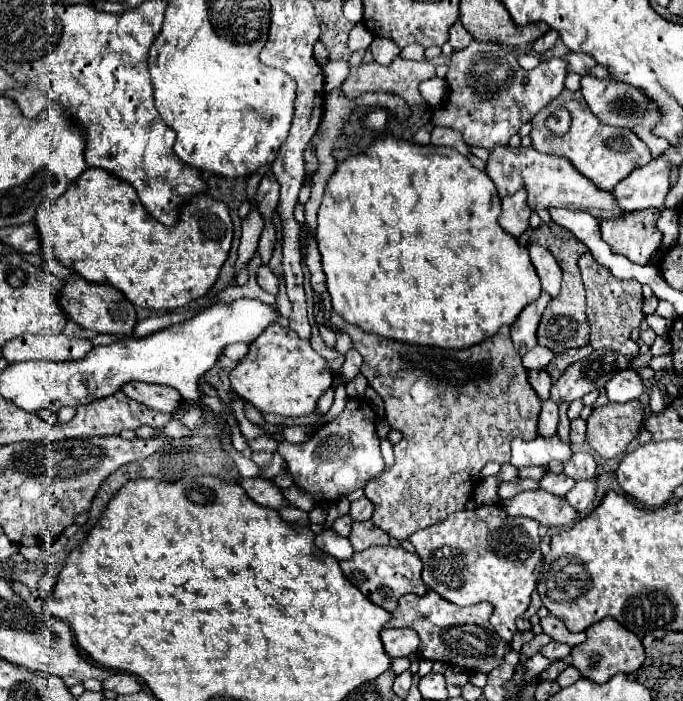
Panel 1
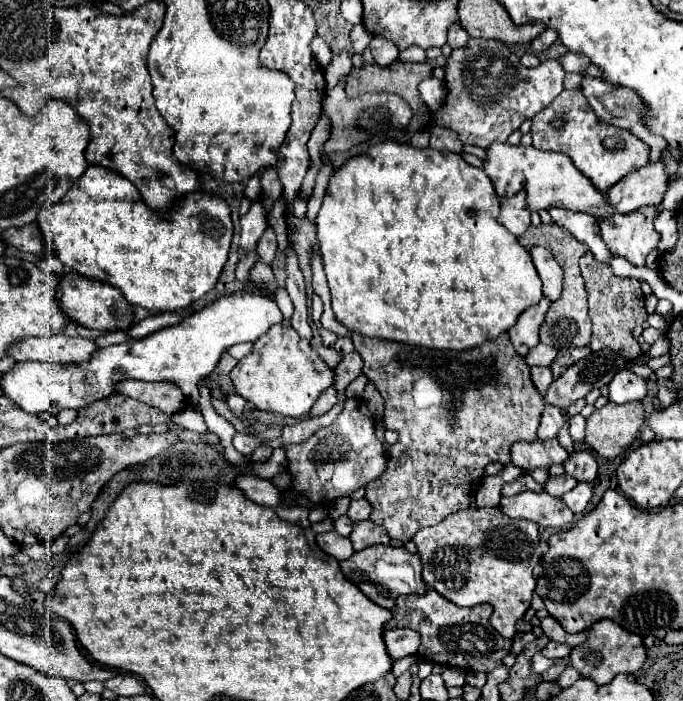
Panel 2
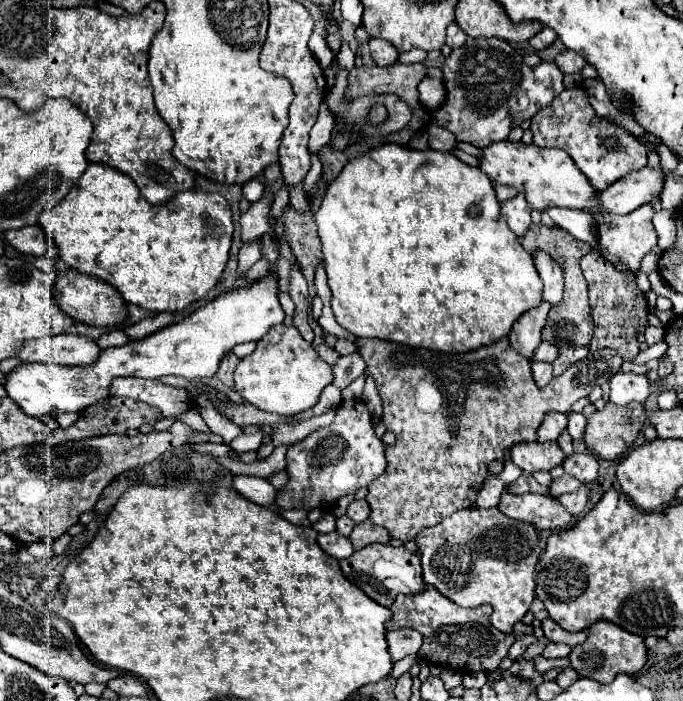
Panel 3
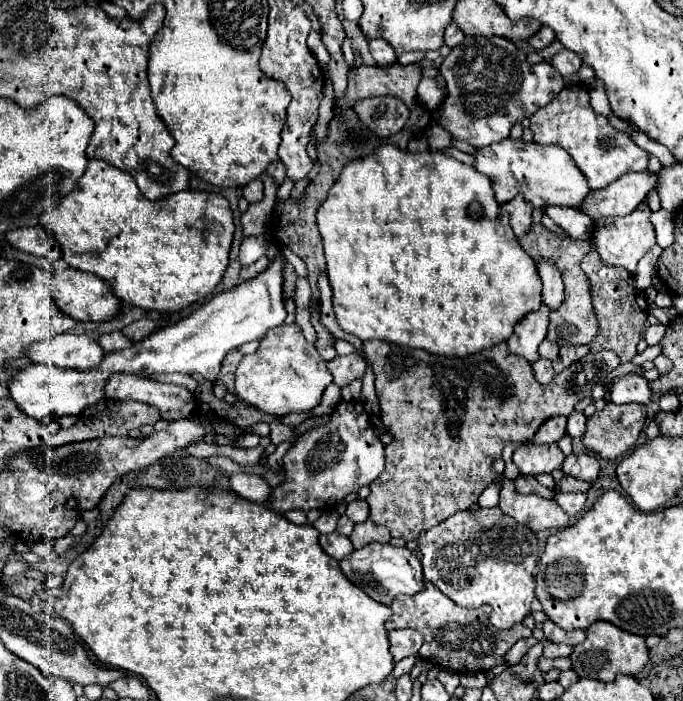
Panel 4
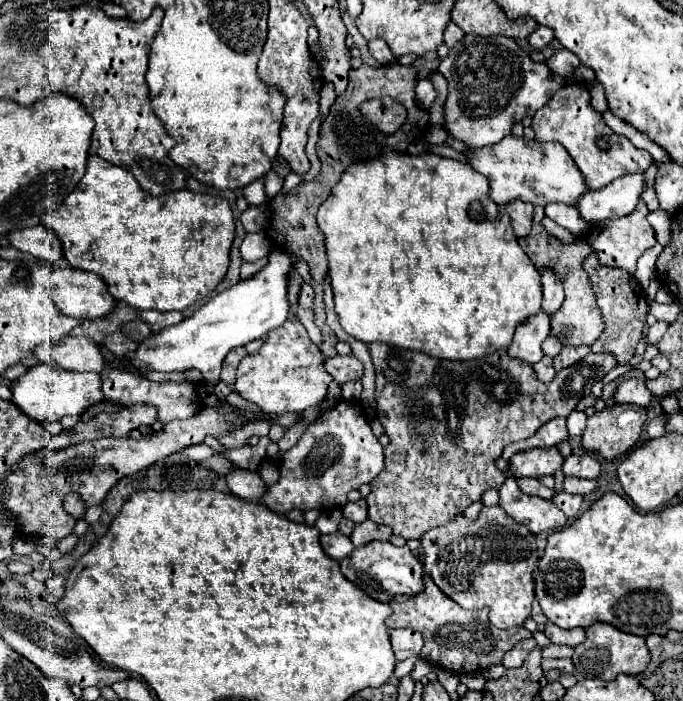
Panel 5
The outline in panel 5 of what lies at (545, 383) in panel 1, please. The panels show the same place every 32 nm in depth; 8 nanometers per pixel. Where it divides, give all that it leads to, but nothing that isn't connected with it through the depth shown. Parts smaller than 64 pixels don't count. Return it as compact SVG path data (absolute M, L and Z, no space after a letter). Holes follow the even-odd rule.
M544 356L540 362L534 364L534 372L536 372L536 378L540 382L550 382L556 376L556 370L554 370L552 360L548 356Z

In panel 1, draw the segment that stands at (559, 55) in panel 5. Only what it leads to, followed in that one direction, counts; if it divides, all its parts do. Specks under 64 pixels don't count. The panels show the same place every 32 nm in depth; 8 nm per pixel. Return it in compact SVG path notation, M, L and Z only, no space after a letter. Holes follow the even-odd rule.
M570 52L564 60L568 62L568 72L576 72L580 76L586 76L590 72L590 68L596 66L596 60L592 60L592 56L588 56L584 52Z

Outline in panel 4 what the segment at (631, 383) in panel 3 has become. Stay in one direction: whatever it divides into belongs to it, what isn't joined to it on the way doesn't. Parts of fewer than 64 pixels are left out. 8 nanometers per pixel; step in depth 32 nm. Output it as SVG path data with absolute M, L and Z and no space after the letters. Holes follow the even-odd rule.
M626 374L626 376L616 376L610 384L610 400L614 404L648 404L650 400L650 388L648 380L638 374Z

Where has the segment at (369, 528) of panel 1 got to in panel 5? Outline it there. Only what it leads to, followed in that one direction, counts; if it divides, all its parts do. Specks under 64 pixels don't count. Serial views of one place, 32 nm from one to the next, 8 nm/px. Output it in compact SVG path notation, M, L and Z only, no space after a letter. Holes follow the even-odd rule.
M368 518L368 520L360 522L360 524L356 524L354 532L350 534L350 540L352 540L352 544L354 544L356 548L360 548L360 546L364 546L364 544L368 544L368 542L372 542L372 540L388 542L390 536L392 536L392 530L390 530L388 526L380 526L380 524L376 524L376 522L372 522L372 520Z

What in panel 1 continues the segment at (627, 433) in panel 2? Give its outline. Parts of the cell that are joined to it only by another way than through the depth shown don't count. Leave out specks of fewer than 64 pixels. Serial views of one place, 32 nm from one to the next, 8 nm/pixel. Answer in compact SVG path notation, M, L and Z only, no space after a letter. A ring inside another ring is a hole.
M638 400L624 404L604 404L594 408L588 418L586 442L602 458L620 456L638 436L644 422L644 408Z

